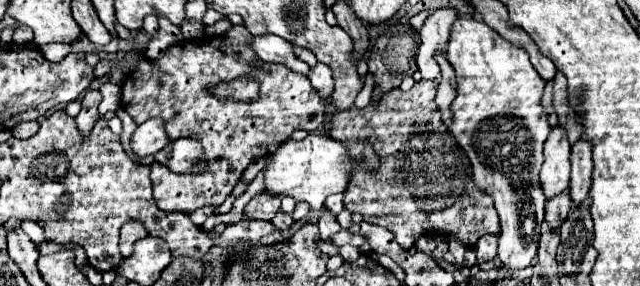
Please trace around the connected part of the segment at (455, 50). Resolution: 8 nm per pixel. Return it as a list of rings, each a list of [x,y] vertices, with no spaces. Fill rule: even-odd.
[[[460,17],[454,21],[446,57],[454,67],[458,81],[458,95],[450,105],[452,125],[448,133],[468,155],[476,187],[494,199],[502,229],[498,257],[502,259],[504,267],[522,269],[536,257],[540,227],[544,221],[546,197],[538,185],[538,173],[544,161],[544,141],[550,131],[546,129],[532,133],[530,129],[524,129],[524,135],[518,135],[518,127],[502,131],[500,125],[480,123],[496,115],[508,115],[508,109],[538,109],[538,119],[544,119],[540,97],[546,83],[530,65],[528,53],[524,49],[514,47],[486,23],[480,23],[476,19]],[[534,187],[538,187],[538,197],[526,197]]]

